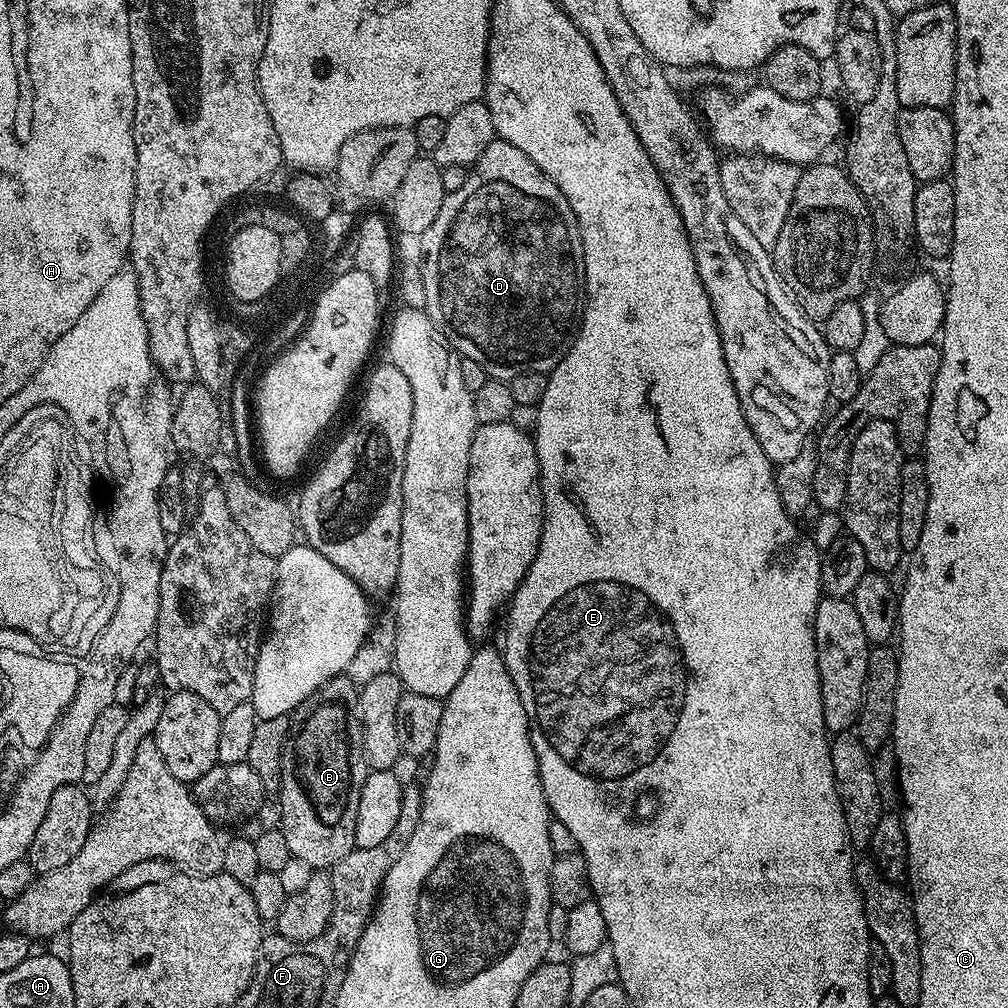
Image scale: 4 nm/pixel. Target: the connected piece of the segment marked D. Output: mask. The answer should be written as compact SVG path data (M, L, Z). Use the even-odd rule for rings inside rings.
M495 139L482 150L482 158L478 158L475 164L471 165L466 183L453 192L445 195L442 202L442 210L438 210L438 218L430 222L430 230L426 230L421 236L423 252L421 278L425 284L425 306L423 311L428 313L428 317L442 330L442 334L448 339L449 344L456 349L460 356L474 358L482 370L488 372L489 377L494 380L503 380L505 382L512 380L518 374L523 372L543 372L545 374L552 371L558 362L568 352L568 346L576 340L580 332L580 319L584 316L584 247L582 238L578 230L578 222L574 210L566 202L562 190L554 186L518 146L510 146L510 142L502 139Z

